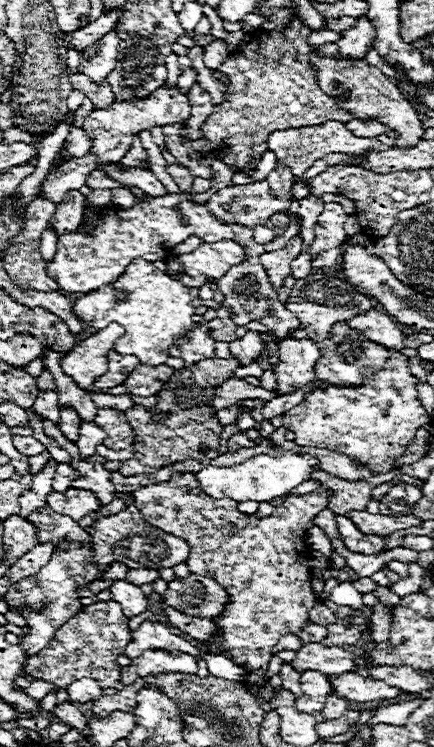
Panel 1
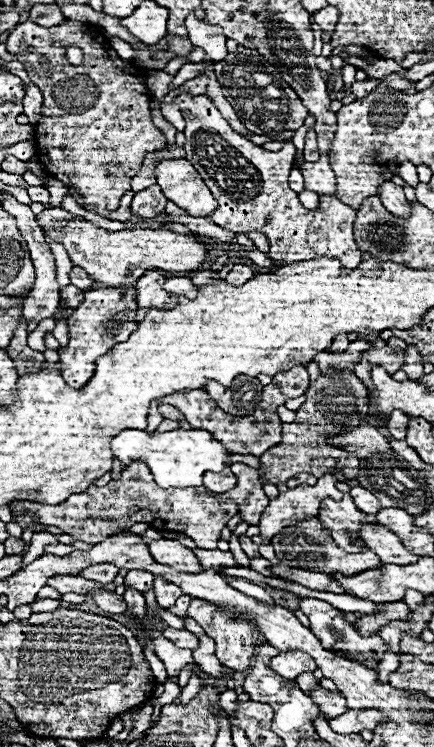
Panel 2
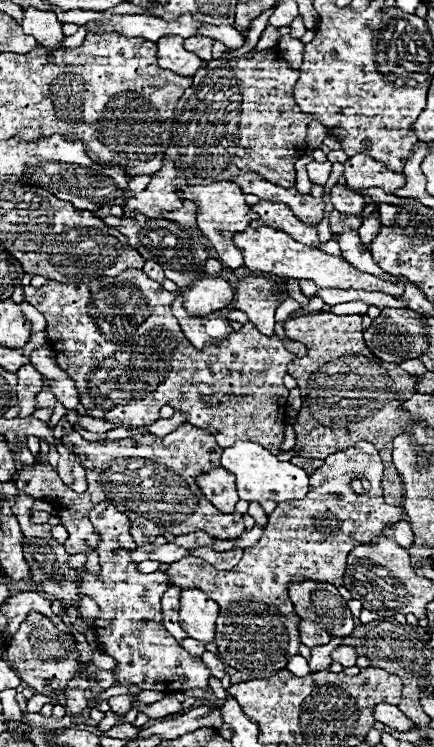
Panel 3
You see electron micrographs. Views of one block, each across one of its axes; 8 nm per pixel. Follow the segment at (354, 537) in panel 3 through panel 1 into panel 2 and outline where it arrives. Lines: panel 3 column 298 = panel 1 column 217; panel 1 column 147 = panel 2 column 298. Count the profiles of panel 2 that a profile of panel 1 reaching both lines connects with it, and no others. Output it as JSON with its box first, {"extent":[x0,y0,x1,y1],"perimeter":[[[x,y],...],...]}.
{"extent":[258,474,340,540],"perimeter":[[[324,474],[322,478],[318,478],[314,486],[300,484],[286,492],[280,492],[278,498],[274,498],[262,512],[262,518],[258,524],[260,534],[272,540],[272,536],[276,536],[282,528],[290,524],[298,524],[308,516],[316,516],[324,496],[340,494],[336,490],[336,482],[338,480],[332,474]]]}

